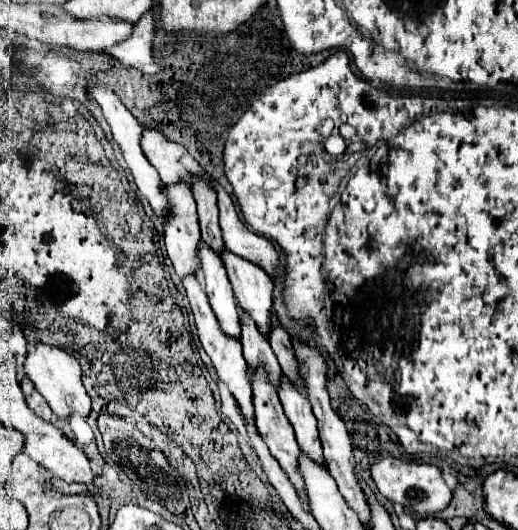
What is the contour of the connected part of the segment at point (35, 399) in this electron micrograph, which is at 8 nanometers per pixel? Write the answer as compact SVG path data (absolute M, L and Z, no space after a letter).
M23 378L21 390L23 390L23 394L25 394L27 406L29 406L41 420L47 420L47 422L49 422L51 416L53 416L53 412L51 412L51 408L47 406L47 402L43 400L43 396L39 396L39 392L35 390L35 386L31 384L29 378Z

